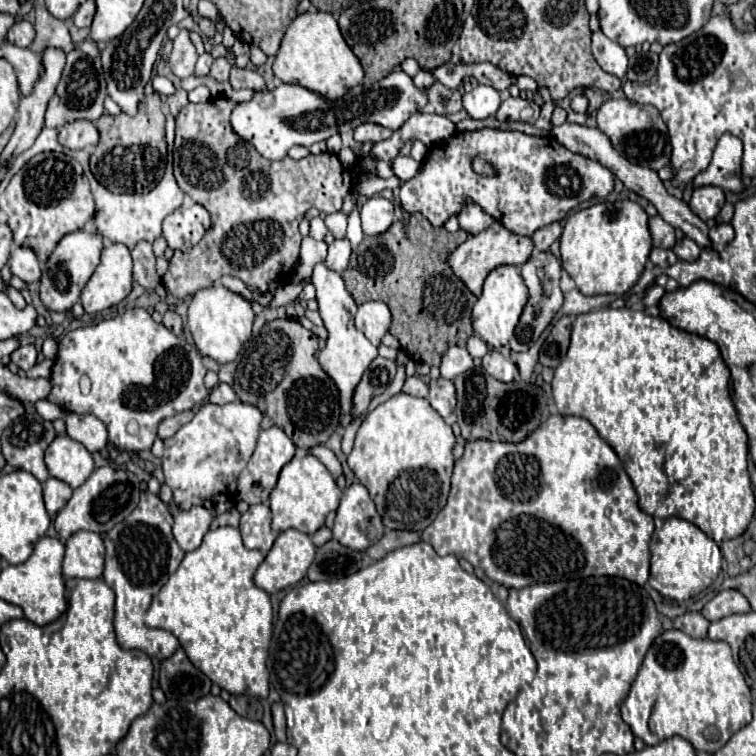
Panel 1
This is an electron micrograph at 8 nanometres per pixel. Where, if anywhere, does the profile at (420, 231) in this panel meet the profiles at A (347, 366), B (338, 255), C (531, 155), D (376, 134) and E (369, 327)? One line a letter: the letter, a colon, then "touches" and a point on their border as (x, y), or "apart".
A: touches (349, 290)
B: touches (348, 263)
C: touches (427, 219)
D: apart
E: touches (387, 307)

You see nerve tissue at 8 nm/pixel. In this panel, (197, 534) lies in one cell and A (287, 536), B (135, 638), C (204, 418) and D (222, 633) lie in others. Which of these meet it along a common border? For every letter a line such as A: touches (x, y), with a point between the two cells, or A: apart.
A: apart
B: touches (173, 535)
C: touches (195, 505)
D: touches (199, 544)

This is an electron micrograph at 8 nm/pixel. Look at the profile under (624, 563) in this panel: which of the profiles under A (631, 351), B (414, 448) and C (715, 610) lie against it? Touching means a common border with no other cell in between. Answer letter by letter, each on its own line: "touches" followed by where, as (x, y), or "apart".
A: touches (617, 457)
B: touches (446, 499)
C: apart

